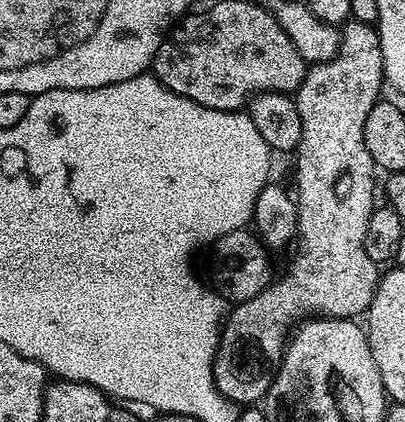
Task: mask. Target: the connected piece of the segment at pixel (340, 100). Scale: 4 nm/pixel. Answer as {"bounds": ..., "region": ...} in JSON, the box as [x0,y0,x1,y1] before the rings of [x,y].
{"bounds":[213,19,385,406],"region":[[[350,19],[341,28],[339,53],[327,64],[310,65],[305,78],[301,82],[299,91],[294,93],[293,99],[296,104],[297,113],[301,116],[301,138],[299,147],[293,152],[293,158],[295,158],[295,188],[293,187],[293,192],[297,197],[295,213],[297,214],[297,222],[299,223],[297,239],[293,244],[295,257],[292,258],[291,265],[287,268],[287,273],[280,280],[278,277],[274,282],[268,284],[265,290],[261,290],[261,294],[257,294],[245,302],[234,305],[226,313],[223,327],[219,330],[219,345],[215,351],[215,361],[213,362],[215,389],[227,400],[232,400],[237,406],[255,406],[266,397],[269,386],[271,385],[271,377],[275,369],[283,361],[283,350],[287,347],[289,337],[296,325],[308,318],[330,318],[333,320],[359,318],[366,313],[368,306],[373,302],[373,294],[379,285],[381,268],[378,263],[374,262],[366,254],[366,228],[369,226],[371,213],[377,208],[377,202],[375,202],[375,175],[377,175],[377,169],[373,158],[369,158],[369,149],[366,148],[363,139],[365,138],[365,118],[368,116],[369,110],[373,110],[375,103],[381,99],[382,92],[379,91],[382,88],[385,88],[385,81],[383,78],[383,59],[381,58],[379,33],[372,25],[362,24],[361,22]]]}

